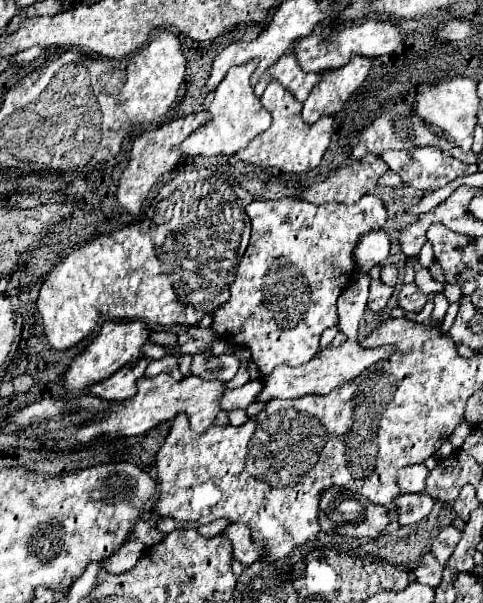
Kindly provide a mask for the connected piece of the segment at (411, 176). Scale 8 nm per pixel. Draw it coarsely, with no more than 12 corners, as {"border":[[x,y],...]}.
{"border":[[431,146],[383,152],[405,186],[425,194],[467,164]]}

